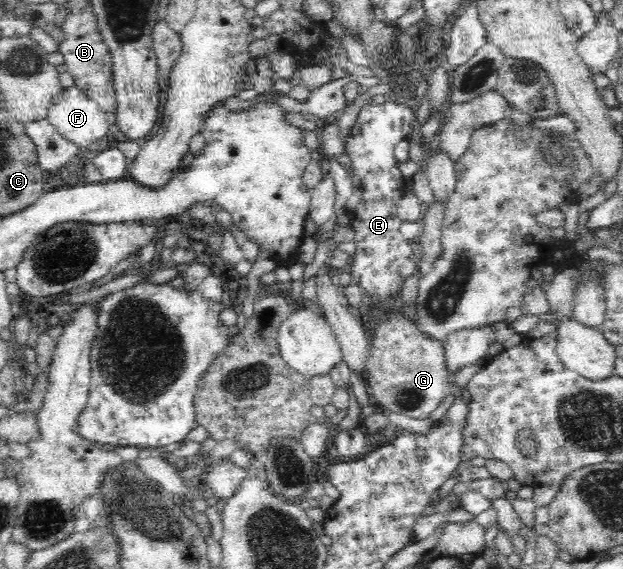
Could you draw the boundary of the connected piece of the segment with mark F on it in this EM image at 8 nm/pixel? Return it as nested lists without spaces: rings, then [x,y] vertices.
[[[76,85],[63,88],[52,107],[48,110],[46,118],[64,139],[74,142],[83,150],[88,149],[88,145],[92,145],[94,141],[105,139],[108,127],[110,127],[110,123],[108,123],[101,107],[94,100],[88,98],[88,94]]]

